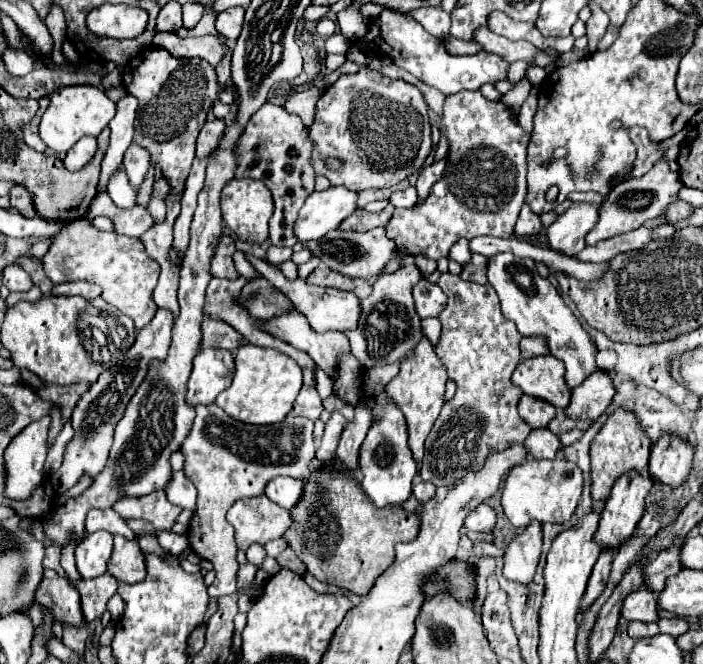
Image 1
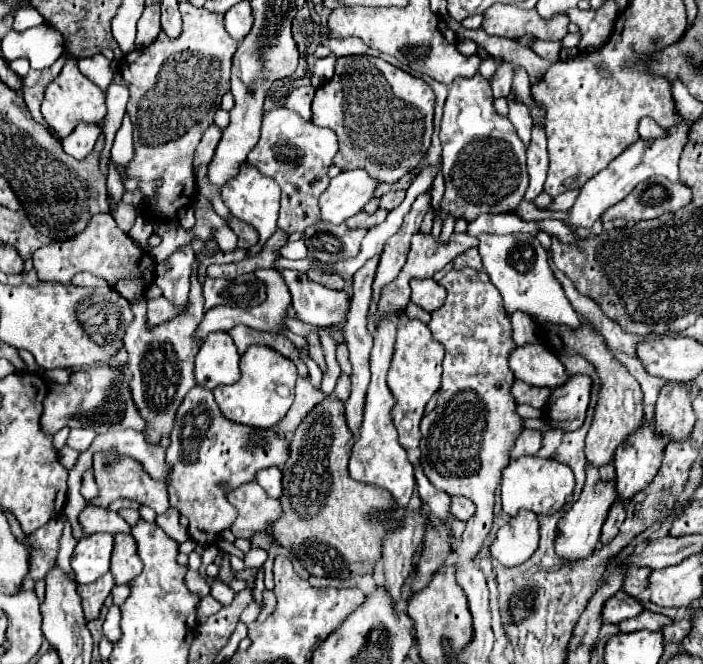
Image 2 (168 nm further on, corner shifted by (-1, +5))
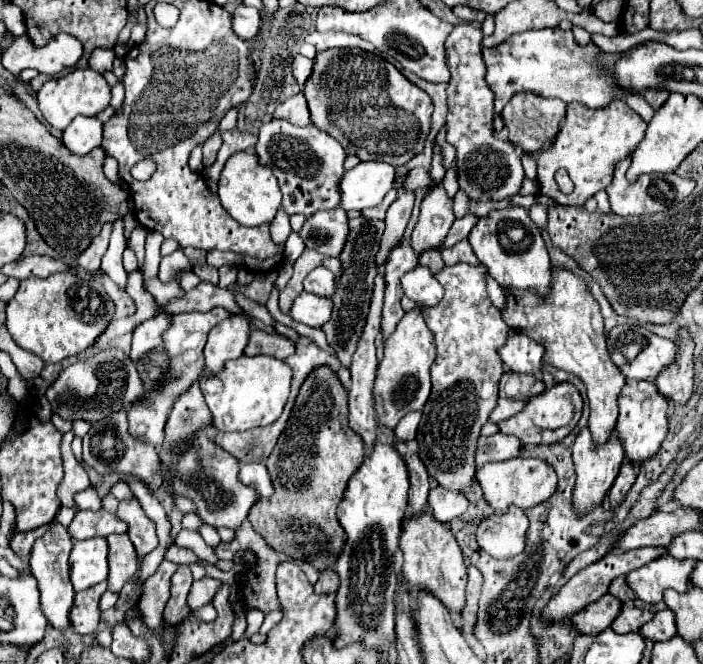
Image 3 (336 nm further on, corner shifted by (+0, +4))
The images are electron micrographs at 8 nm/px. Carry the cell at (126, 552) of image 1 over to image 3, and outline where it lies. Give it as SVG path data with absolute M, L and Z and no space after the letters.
M111 534L107 536L109 542L109 590L121 592L121 588L135 576L139 562L135 548L127 534Z

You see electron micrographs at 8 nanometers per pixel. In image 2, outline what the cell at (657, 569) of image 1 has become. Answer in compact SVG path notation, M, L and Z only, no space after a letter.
M638 569L638 571L628 571L624 577L622 591L628 593L630 597L638 597L646 589L646 575L650 575L650 569Z

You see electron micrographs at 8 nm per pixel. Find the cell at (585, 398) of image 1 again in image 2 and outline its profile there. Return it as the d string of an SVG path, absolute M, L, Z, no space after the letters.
M574 375L564 385L552 391L544 411L550 429L560 429L566 433L582 427L590 403L590 387L590 377Z

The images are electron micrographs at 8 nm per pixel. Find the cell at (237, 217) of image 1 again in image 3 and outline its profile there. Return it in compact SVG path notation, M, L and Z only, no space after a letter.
M251 150L235 152L227 160L219 180L219 198L223 208L229 212L229 216L243 226L271 224L273 216L281 206L281 192L279 192L277 178L267 166L257 164L257 156Z

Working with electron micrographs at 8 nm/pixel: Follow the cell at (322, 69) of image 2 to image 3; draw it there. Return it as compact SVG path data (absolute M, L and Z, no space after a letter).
M295 54L293 56L293 76L297 78L297 82L303 86L305 80L309 80L309 72L313 70L313 60L301 56L301 54Z

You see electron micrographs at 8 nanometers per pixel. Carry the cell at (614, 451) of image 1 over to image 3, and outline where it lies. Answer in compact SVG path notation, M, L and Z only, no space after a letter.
M553 270L553 286L549 298L541 300L531 292L509 290L503 320L511 328L527 334L545 348L545 356L543 356L545 364L575 374L585 382L587 398L591 406L589 430L597 446L605 444L605 440L609 440L609 436L615 430L617 404L619 404L617 400L627 380L625 376L621 376L613 360L609 360L603 316L599 312L599 304L589 294L587 284L569 270Z

